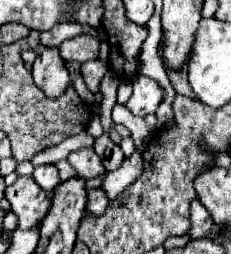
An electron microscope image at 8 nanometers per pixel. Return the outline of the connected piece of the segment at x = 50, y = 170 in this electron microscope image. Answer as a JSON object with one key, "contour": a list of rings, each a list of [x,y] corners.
{"contour":[[[43,164],[43,166],[35,168],[33,180],[35,180],[43,190],[51,192],[51,190],[59,184],[59,172],[57,172],[55,164]]]}

